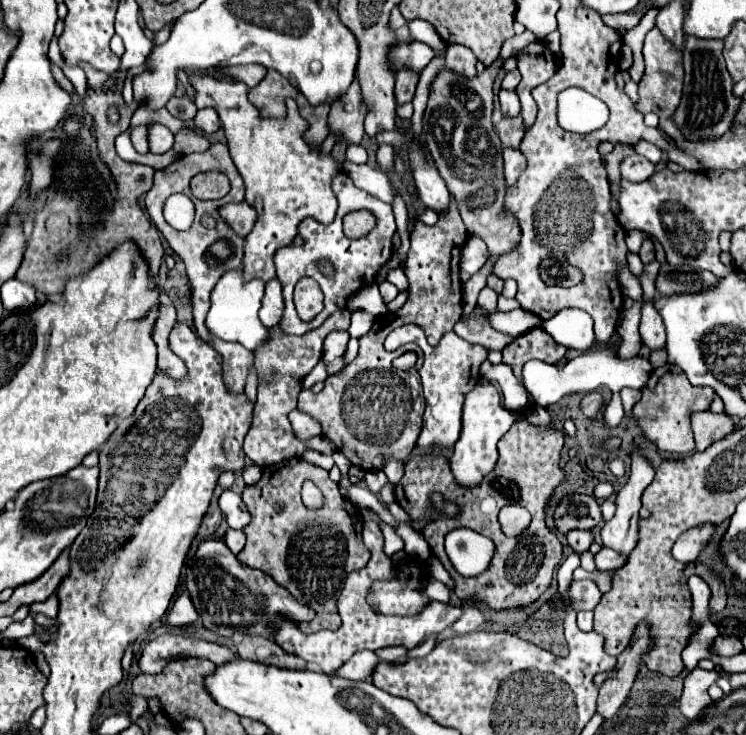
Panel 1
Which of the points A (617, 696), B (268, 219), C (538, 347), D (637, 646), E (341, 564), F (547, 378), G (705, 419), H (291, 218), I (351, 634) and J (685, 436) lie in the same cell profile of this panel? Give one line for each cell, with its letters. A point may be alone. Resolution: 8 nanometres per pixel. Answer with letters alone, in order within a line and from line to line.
A D
B H
C
E
F
G
I
J

